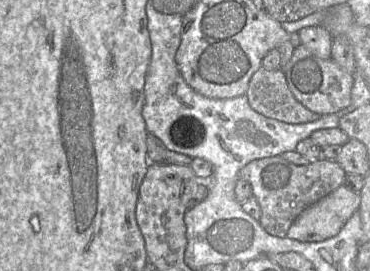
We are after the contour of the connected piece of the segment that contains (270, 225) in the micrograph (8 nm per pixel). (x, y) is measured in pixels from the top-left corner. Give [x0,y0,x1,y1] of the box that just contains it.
[239,155,346,238]

